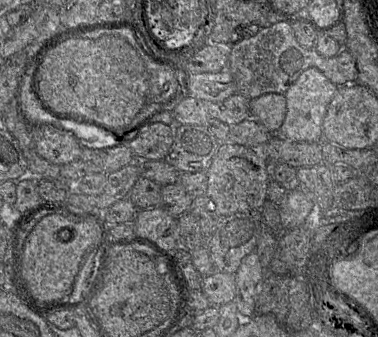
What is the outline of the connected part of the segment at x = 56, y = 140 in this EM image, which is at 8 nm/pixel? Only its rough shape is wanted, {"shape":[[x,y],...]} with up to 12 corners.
{"shape":[[32,130],[35,151],[52,164],[80,159],[81,145],[66,132]]}

